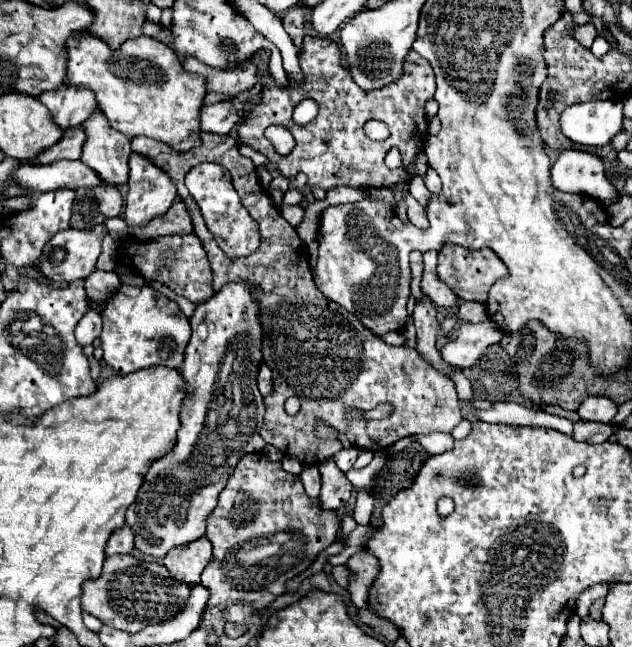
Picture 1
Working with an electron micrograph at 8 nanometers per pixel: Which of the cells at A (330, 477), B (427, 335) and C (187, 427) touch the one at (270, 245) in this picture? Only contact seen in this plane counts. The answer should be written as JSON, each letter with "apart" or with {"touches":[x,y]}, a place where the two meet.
{"A":{"touches":[324,460]},"B":{"touches":[430,362]},"C":{"touches":[259,308]}}

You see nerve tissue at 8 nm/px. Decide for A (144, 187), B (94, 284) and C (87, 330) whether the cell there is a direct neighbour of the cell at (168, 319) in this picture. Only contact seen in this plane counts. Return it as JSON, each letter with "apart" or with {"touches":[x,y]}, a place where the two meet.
{"A":"apart","B":{"touches":[111,295]},"C":{"touches":[102,324]}}

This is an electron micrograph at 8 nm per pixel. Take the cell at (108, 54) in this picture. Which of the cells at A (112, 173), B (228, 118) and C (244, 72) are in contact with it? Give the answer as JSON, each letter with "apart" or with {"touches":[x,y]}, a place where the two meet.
{"A":{"touches":[109,123]},"B":{"touches":[198,119]},"C":{"touches":[196,73]}}

